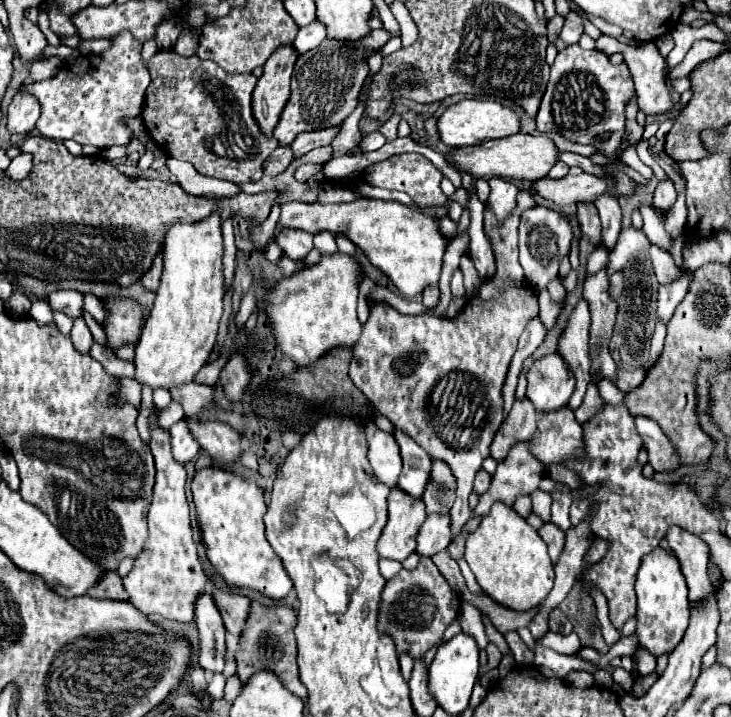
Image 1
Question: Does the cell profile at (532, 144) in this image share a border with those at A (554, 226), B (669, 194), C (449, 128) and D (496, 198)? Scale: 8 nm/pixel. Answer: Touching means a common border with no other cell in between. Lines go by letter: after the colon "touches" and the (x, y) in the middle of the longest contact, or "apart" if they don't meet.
A: apart
B: apart
C: touches (488, 140)
D: touches (502, 177)

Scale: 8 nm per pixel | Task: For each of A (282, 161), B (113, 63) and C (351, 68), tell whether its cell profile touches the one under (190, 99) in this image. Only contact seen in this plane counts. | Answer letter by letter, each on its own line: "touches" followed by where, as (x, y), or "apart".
A: touches (267, 159)
B: touches (144, 99)
C: touches (277, 140)

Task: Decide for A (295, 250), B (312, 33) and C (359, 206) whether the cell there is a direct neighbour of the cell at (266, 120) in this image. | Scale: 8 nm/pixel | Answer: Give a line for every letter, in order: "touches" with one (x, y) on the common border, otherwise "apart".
A: apart
B: touches (294, 49)
C: apart

